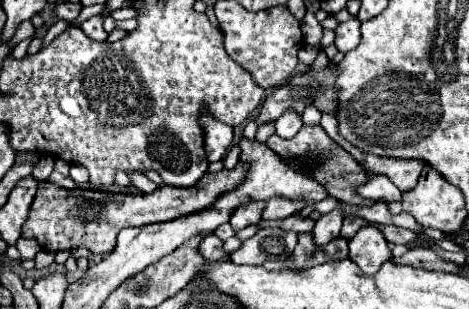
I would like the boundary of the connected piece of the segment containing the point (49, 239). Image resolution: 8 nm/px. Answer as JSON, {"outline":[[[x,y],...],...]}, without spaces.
{"outline":[[[239,163],[235,169],[223,169],[219,173],[205,173],[205,177],[193,187],[157,187],[153,193],[107,193],[93,189],[65,189],[55,183],[43,183],[31,203],[29,217],[21,229],[25,239],[35,239],[43,251],[75,251],[87,247],[93,255],[107,255],[115,249],[117,235],[125,227],[141,227],[149,223],[171,221],[187,213],[209,207],[221,193],[231,191],[243,181],[247,167]]]}

